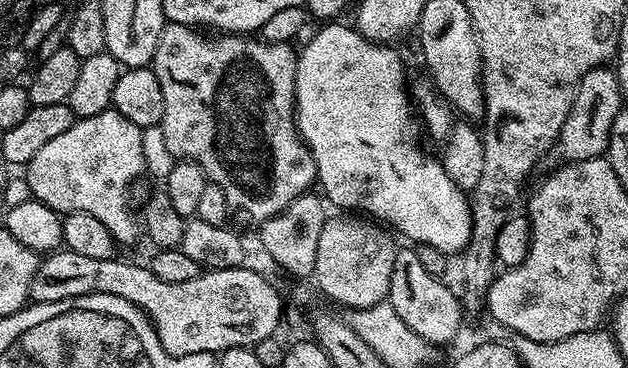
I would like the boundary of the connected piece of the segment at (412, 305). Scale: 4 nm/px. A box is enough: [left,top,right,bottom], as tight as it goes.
[388,249,464,345]

